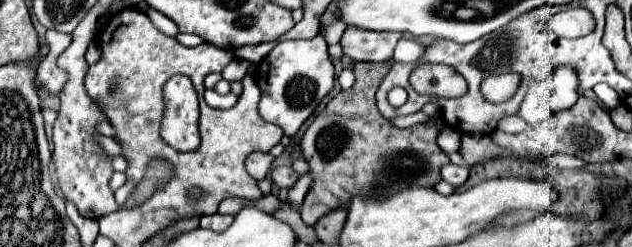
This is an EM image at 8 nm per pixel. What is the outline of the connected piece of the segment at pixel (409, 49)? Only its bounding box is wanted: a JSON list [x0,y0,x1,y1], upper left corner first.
[395,37,425,63]

